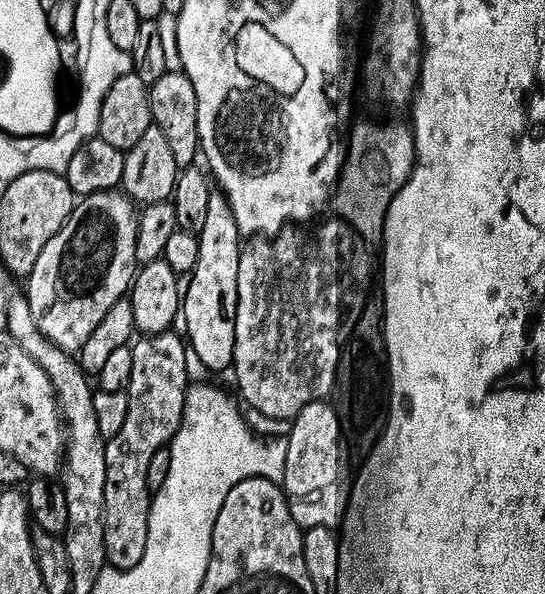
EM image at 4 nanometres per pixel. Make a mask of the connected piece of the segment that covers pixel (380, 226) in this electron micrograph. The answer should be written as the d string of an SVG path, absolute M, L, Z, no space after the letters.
M360 123L356 132L349 134L346 139L346 154L344 167L340 170L340 178L337 179L334 188L335 214L344 222L350 224L355 231L366 241L379 240L384 234L384 218L386 209L398 189L410 177L412 168L416 166L416 150L414 149L414 137L407 126L400 123Z

